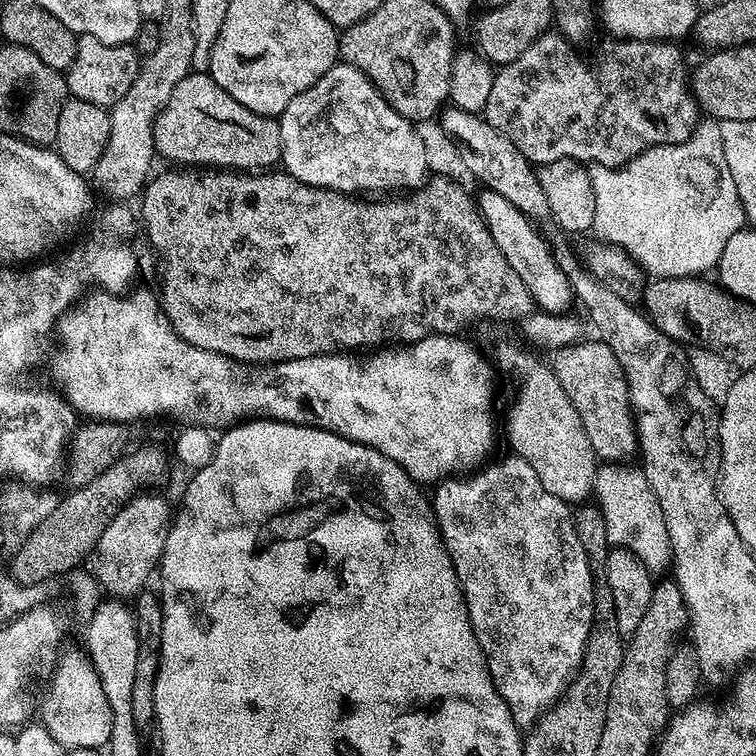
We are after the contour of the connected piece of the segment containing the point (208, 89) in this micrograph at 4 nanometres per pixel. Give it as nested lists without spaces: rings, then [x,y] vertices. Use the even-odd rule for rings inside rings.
[[[193,70],[188,73],[186,78],[182,78],[182,82],[174,90],[167,107],[160,112],[160,117],[156,120],[156,151],[161,157],[165,156],[166,159],[173,160],[176,163],[173,165],[176,166],[211,166],[216,170],[239,170],[248,174],[253,170],[272,170],[281,163],[282,130],[280,129],[279,119],[263,116],[254,110],[246,110],[246,106],[242,106],[242,102],[236,101],[235,98],[230,98],[230,94],[226,94],[226,90],[222,90],[222,86],[218,86],[218,82],[214,82],[211,74]]]

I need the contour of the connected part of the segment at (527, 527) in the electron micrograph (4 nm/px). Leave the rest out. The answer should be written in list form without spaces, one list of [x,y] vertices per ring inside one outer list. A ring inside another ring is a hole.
[[[508,454],[505,460],[496,460],[493,464],[487,464],[480,466],[485,466],[485,468],[477,467],[472,470],[477,470],[477,472],[472,472],[469,476],[453,474],[439,481],[434,488],[436,493],[431,493],[430,503],[436,514],[436,527],[440,530],[440,537],[444,539],[446,550],[454,562],[454,570],[464,595],[466,610],[470,614],[470,626],[474,630],[474,638],[478,638],[478,646],[484,655],[484,662],[488,667],[493,686],[508,708],[517,728],[528,730],[563,697],[569,685],[575,680],[580,665],[584,662],[588,637],[592,634],[594,621],[598,616],[596,610],[597,581],[594,579],[592,563],[588,560],[586,550],[582,550],[582,542],[578,539],[573,509],[564,501],[554,498],[554,494],[550,494],[550,490],[546,490],[546,486],[538,482],[538,474],[534,474],[534,466],[530,466],[530,462],[526,462],[515,454]]]

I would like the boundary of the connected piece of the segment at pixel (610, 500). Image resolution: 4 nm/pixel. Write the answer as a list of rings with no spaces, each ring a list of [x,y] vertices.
[[[605,463],[596,472],[593,493],[606,519],[607,540],[611,547],[625,548],[639,558],[653,575],[671,567],[672,547],[661,504],[639,470],[628,470],[624,464]]]

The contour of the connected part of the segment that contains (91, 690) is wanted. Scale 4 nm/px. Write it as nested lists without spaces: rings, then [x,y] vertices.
[[[87,659],[68,660],[64,665],[59,665],[60,670],[52,682],[52,697],[48,700],[48,720],[46,727],[61,749],[69,748],[98,748],[103,749],[108,743],[111,734],[111,710],[106,695],[102,692],[102,684]]]

